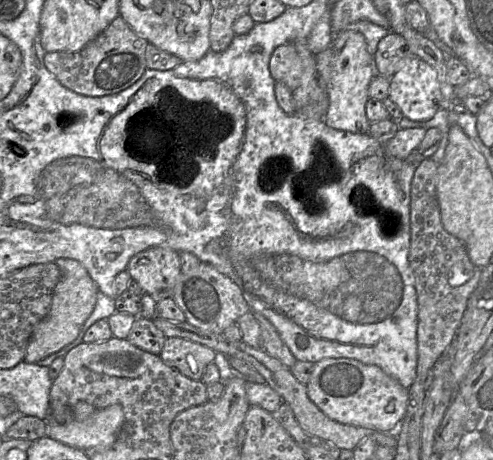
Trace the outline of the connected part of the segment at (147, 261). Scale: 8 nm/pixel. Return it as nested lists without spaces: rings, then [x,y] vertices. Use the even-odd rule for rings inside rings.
[[[152,247],[134,255],[126,269],[145,294],[168,296],[181,273],[179,253],[166,247]]]

